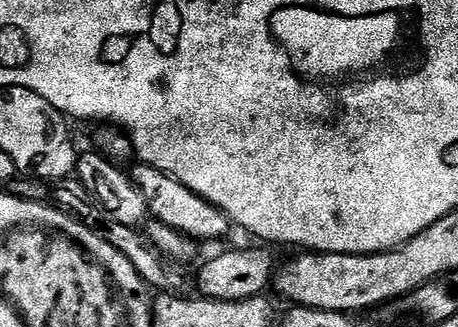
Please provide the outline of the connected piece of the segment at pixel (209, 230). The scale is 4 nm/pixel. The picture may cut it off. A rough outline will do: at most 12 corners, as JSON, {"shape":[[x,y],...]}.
{"shape":[[150,164],[133,184],[152,219],[196,241],[217,240],[231,221],[195,190]]}

